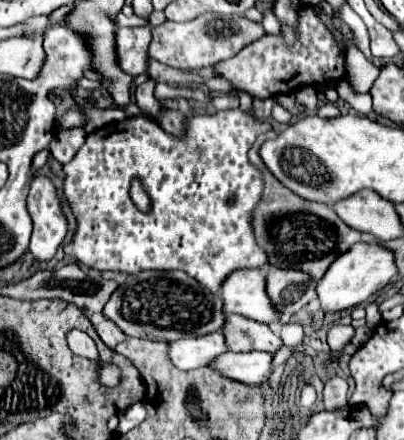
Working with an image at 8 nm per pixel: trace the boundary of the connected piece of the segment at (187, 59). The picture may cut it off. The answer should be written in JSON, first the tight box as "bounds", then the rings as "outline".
{"bounds":[148,16,266,68],"outline":[[[198,16],[198,20],[188,22],[164,22],[160,26],[152,28],[152,40],[148,46],[150,58],[156,58],[158,62],[172,66],[172,68],[204,68],[212,66],[220,60],[226,60],[234,56],[240,48],[248,46],[250,42],[262,38],[266,32],[262,24],[252,22],[244,16]]]}

